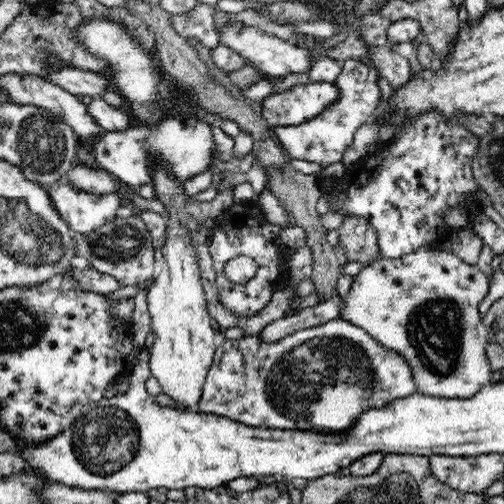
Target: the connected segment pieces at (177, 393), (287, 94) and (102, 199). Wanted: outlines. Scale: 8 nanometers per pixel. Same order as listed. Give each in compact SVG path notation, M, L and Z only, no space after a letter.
M158 165L154 176L154 195L168 210L165 228L165 242L159 250L159 275L147 289L147 306L152 319L154 343L149 351L151 376L160 383L164 394L177 402L180 409L198 409L203 384L213 363L218 345L212 320L208 314L206 294L200 279L200 267L195 246L206 232L200 229L202 223L219 218L234 204L232 186L217 194L214 201L193 201L166 165Z
M308 82L263 99L262 118L273 127L298 126L328 109L340 97L334 82Z
M64 179L58 190L51 189L48 192L58 215L66 220L66 225L74 235L96 230L116 220L114 214L122 206L118 192L108 195L89 194Z

